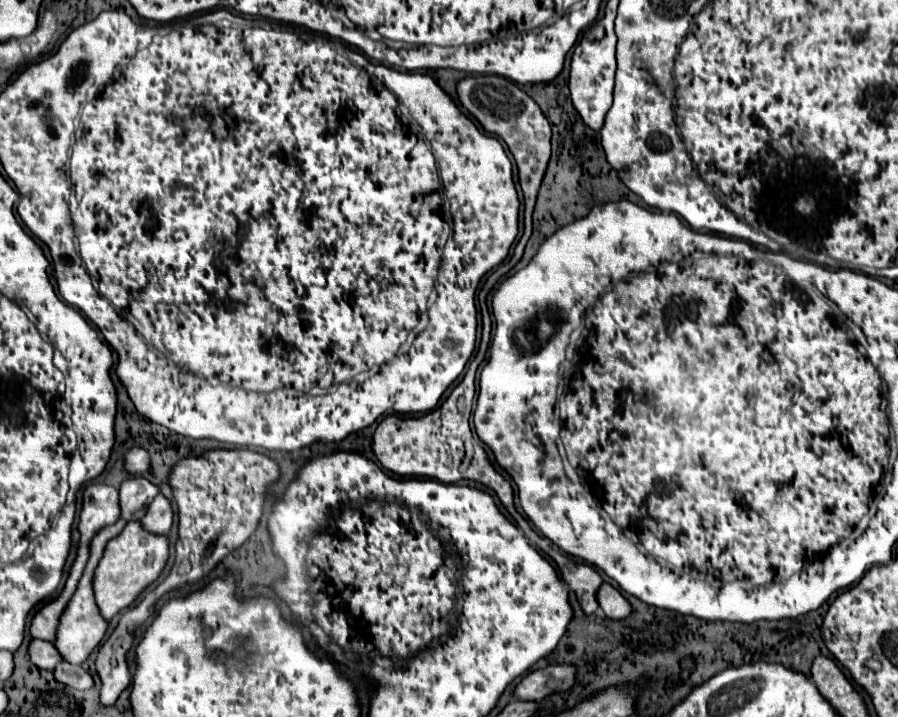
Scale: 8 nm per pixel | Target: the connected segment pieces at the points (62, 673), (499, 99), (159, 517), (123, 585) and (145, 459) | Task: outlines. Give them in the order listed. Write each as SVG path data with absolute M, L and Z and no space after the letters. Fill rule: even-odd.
M59 664L55 668L55 678L65 684L65 686L71 686L71 688L77 688L77 690L91 690L95 688L95 682L93 682L93 676L81 668L81 666L73 666L73 664Z
M469 76L457 84L457 94L463 108L471 112L487 132L503 138L515 156L519 166L519 184L525 198L525 230L531 232L533 206L551 156L551 126L547 118L529 94L503 76Z
M163 494L155 496L151 506L147 508L147 514L141 518L141 522L153 534L167 534L171 524L173 524L171 502Z
M139 520L127 524L123 532L107 544L105 554L95 570L93 588L101 616L105 620L111 620L121 610L129 608L137 600L137 596L161 576L167 560L169 560L167 536L151 536L149 532L143 532L143 528L139 528Z
M133 446L125 456L125 468L131 474L145 474L151 468L151 456L145 448Z

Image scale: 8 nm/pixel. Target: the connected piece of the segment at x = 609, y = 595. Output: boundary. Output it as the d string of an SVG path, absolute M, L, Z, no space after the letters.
M607 582L599 588L597 600L599 600L599 606L601 606L601 610L605 612L607 618L621 620L621 618L627 618L627 616L633 614L633 608L625 600L625 596L617 588L613 588L611 584L607 584Z

